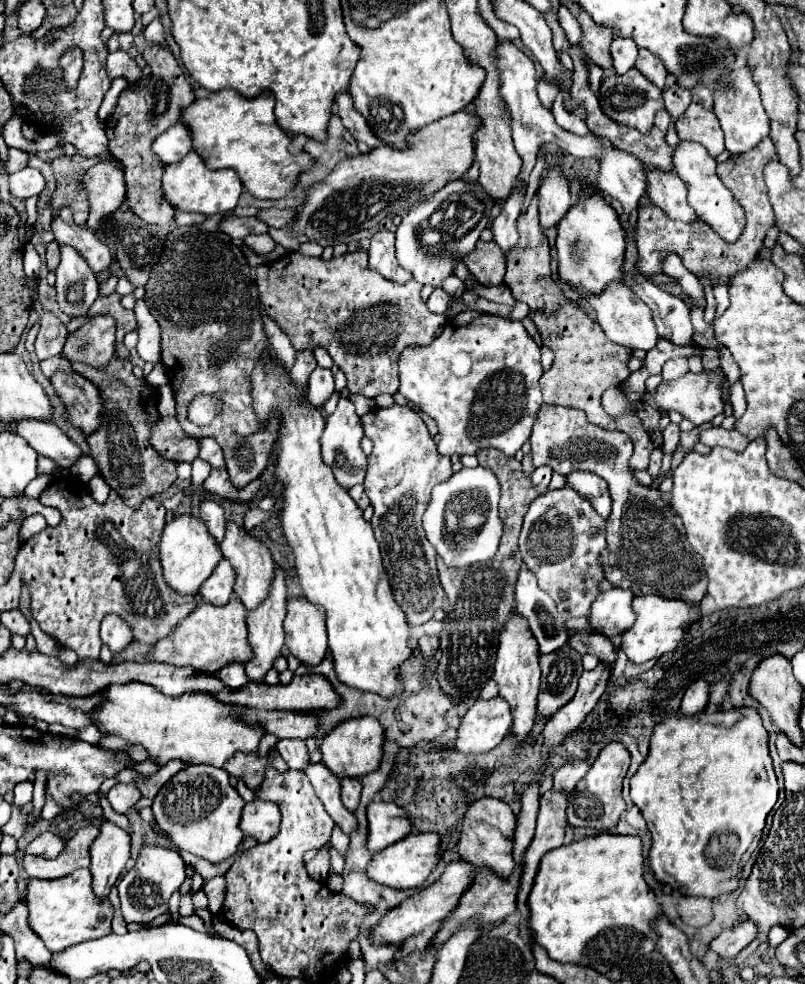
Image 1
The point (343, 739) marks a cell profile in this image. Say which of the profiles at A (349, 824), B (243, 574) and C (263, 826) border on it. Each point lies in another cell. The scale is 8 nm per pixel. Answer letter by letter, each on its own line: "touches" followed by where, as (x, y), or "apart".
A: touches (330, 770)
B: apart
C: apart

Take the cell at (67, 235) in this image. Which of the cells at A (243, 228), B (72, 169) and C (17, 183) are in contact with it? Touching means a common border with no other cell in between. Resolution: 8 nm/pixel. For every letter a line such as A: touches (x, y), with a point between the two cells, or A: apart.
A: apart
B: touches (72, 215)
C: apart

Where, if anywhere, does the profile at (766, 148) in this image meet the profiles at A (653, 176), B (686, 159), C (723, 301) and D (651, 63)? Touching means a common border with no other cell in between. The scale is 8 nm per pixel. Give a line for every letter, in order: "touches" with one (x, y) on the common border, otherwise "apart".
A: touches (671, 217)
B: touches (738, 205)
C: touches (720, 283)
D: apart

